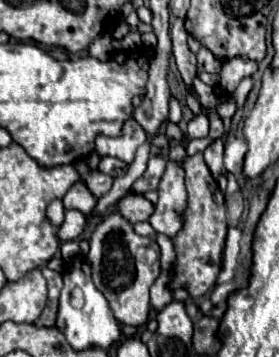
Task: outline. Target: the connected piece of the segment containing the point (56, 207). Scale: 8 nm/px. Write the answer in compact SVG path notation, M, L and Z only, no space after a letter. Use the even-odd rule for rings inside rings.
M56 199L48 205L48 219L54 223L54 225L62 225L64 223L64 207L62 207L62 201Z

